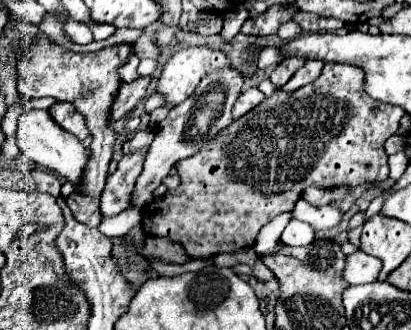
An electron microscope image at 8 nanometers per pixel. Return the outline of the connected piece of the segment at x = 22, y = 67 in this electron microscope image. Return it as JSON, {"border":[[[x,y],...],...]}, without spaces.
{"border":[[[38,41],[32,47],[25,48],[22,44],[22,54],[17,63],[17,90],[26,99],[32,97],[54,97],[60,101],[68,101],[80,111],[86,119],[86,125],[92,135],[90,145],[90,161],[88,169],[84,171],[84,189],[100,193],[106,183],[108,163],[112,159],[112,147],[118,139],[116,133],[110,129],[108,111],[120,87],[118,67],[126,63],[126,59],[134,53],[132,45],[114,45],[94,53],[74,53],[60,45],[52,45],[46,41]]]}

